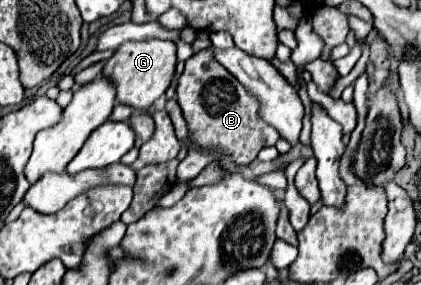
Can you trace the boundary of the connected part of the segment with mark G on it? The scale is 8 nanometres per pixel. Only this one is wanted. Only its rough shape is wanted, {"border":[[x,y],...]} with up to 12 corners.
{"border":[[171,40],[125,42],[103,66],[117,102],[149,110],[175,72]]}

